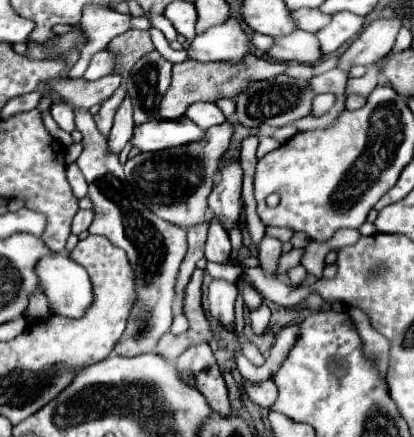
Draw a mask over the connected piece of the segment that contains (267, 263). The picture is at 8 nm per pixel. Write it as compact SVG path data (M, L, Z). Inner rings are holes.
M265 235L265 237L261 239L261 249L259 249L261 267L263 267L265 273L277 275L275 269L277 269L277 259L279 259L279 255L281 255L281 243L279 243L279 239Z

